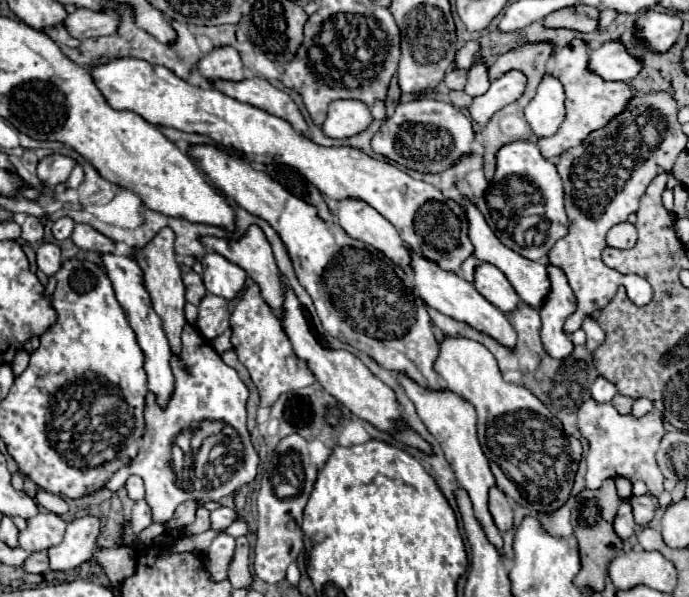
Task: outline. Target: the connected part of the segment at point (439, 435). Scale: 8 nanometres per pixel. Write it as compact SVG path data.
M397 373L397 379L399 379L403 391L407 393L407 397L413 401L413 405L417 409L417 415L421 417L421 421L425 423L425 427L429 429L429 433L441 443L441 447L445 451L445 457L447 457L447 461L451 463L451 467L455 471L457 483L471 497L475 517L483 525L485 535L489 537L489 541L497 549L501 549L503 547L501 533L493 525L493 517L489 517L489 507L485 505L487 491L489 491L489 487L495 485L495 477L493 477L493 473L489 469L489 461L487 461L487 457L485 457L479 441L477 441L477 413L475 413L475 407L469 401L465 401L461 395L457 395L457 393L453 393L449 389L437 389L437 391L425 389L425 387L417 385L413 379L409 379L403 373Z

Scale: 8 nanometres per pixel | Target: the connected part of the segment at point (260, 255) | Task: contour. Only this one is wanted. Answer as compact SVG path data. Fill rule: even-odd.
M251 225L247 235L239 241L225 241L225 239L215 239L215 237L205 237L205 245L211 247L215 253L223 255L225 259L229 259L231 263L239 265L241 269L247 271L247 275L261 287L261 295L265 299L265 303L273 309L273 313L281 319L283 317L283 301L285 301L285 285L283 285L283 279L281 279L281 273L275 265L275 259L273 259L273 251L271 251L271 245L269 241L265 239L263 231L257 227L257 225Z

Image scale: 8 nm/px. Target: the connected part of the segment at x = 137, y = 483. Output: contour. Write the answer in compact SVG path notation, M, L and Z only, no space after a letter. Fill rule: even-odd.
M131 475L131 477L127 479L127 483L125 483L125 489L127 489L127 495L129 495L133 501L139 501L139 499L145 497L145 489L143 489L141 477Z

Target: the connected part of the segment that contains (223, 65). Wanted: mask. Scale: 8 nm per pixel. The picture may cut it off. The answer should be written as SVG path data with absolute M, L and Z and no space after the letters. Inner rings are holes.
M217 47L209 55L205 55L199 61L199 73L209 81L243 81L245 79L245 67L243 61L233 47Z

